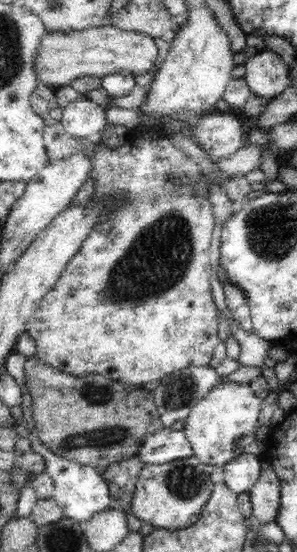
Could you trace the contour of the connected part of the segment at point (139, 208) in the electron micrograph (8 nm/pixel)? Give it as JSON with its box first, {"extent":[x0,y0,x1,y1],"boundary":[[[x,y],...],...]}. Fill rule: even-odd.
{"extent":[24,118,219,385],"boundary":[[[49,118],[44,122],[44,142],[47,148],[49,160],[51,158],[63,158],[67,154],[72,154],[79,148],[85,146],[91,146],[95,148],[97,153],[93,155],[92,171],[89,172],[89,179],[95,177],[94,188],[96,190],[128,190],[133,198],[137,198],[135,205],[127,207],[124,211],[121,211],[119,215],[111,215],[111,217],[105,219],[101,225],[93,229],[93,233],[85,239],[80,252],[65,269],[64,273],[59,276],[57,284],[50,290],[38,302],[38,305],[33,309],[31,317],[27,319],[24,333],[34,341],[34,347],[36,348],[37,359],[45,365],[51,366],[53,369],[61,370],[63,373],[71,373],[76,376],[83,376],[89,373],[101,373],[107,377],[113,378],[113,381],[123,382],[125,385],[142,385],[145,383],[151,383],[151,381],[160,380],[162,377],[169,375],[172,371],[179,369],[185,369],[185,367],[205,367],[209,366],[209,361],[213,357],[213,351],[215,346],[219,343],[218,337],[219,331],[219,319],[217,319],[218,309],[213,302],[213,293],[211,291],[211,275],[215,273],[215,269],[211,267],[211,259],[209,247],[211,247],[211,234],[213,233],[213,227],[215,227],[215,217],[213,216],[213,205],[206,203],[206,199],[200,199],[200,197],[193,197],[189,191],[179,191],[179,193],[172,193],[170,187],[164,183],[166,181],[165,173],[168,172],[175,162],[187,162],[190,164],[191,155],[183,152],[183,150],[175,146],[175,142],[171,140],[171,136],[163,135],[161,138],[156,138],[155,134],[150,130],[145,130],[140,125],[130,125],[127,133],[127,140],[123,145],[116,149],[96,145],[96,140],[76,138],[69,135],[65,126],[61,121]]]}

